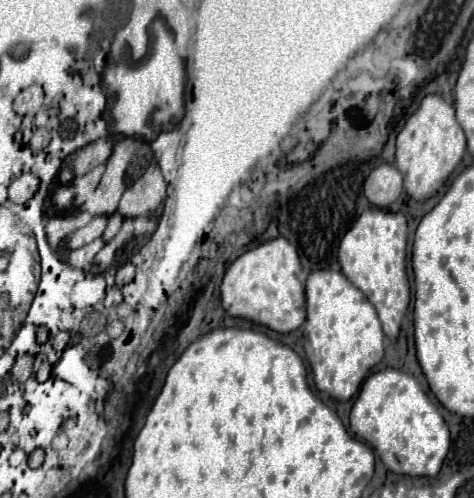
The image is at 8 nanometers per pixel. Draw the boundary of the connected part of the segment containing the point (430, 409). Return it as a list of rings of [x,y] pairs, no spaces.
[[[384,368],[370,374],[350,410],[350,430],[366,440],[396,474],[436,476],[450,448],[450,432],[428,394],[414,376],[396,368]]]

